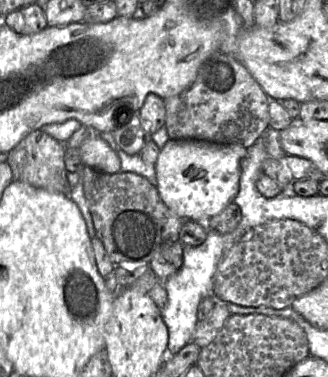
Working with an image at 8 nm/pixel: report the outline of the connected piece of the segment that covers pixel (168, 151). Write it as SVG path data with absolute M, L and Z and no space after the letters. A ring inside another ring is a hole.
M169 139L155 164L157 189L162 201L184 220L207 223L233 202L239 192L241 161L246 153L246 148L239 144Z

